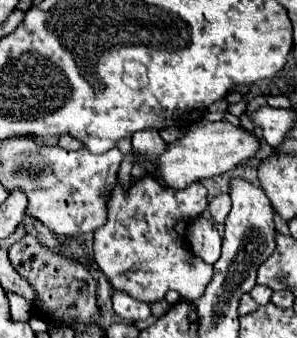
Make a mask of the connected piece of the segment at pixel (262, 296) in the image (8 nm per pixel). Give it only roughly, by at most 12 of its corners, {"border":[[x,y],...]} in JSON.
{"border":[[259,286],[251,290],[257,304],[267,304],[273,294],[271,288]]}

